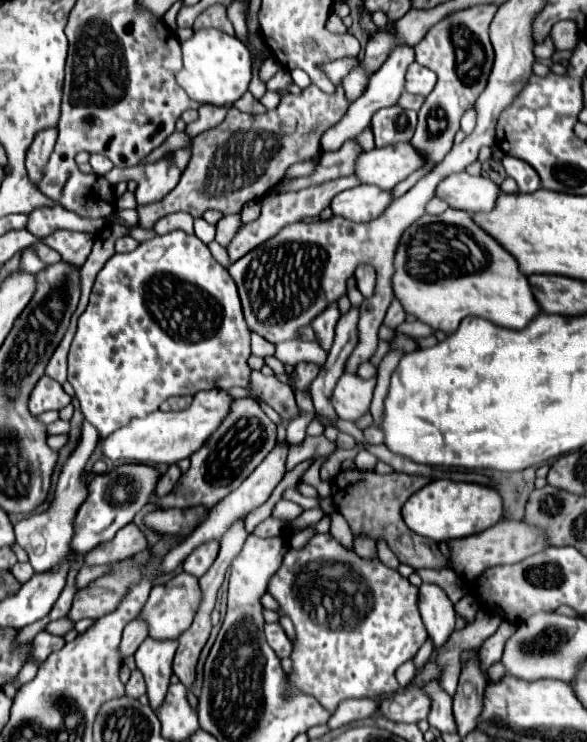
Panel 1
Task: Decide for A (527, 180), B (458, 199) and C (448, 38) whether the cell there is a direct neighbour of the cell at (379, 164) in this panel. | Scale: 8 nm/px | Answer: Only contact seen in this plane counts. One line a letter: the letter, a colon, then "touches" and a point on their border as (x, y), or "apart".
A: apart
B: apart
C: touches (417, 151)

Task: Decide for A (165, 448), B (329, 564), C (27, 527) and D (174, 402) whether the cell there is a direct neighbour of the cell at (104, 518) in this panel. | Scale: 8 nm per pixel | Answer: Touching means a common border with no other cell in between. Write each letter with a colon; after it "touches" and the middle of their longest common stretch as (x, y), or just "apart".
A: touches (137, 462)
B: apart
C: touches (74, 518)
D: apart

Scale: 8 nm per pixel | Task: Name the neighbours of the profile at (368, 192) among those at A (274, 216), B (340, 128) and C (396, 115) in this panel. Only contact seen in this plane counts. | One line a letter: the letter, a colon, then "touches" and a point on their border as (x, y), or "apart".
A: touches (343, 191)
B: apart
C: apart

